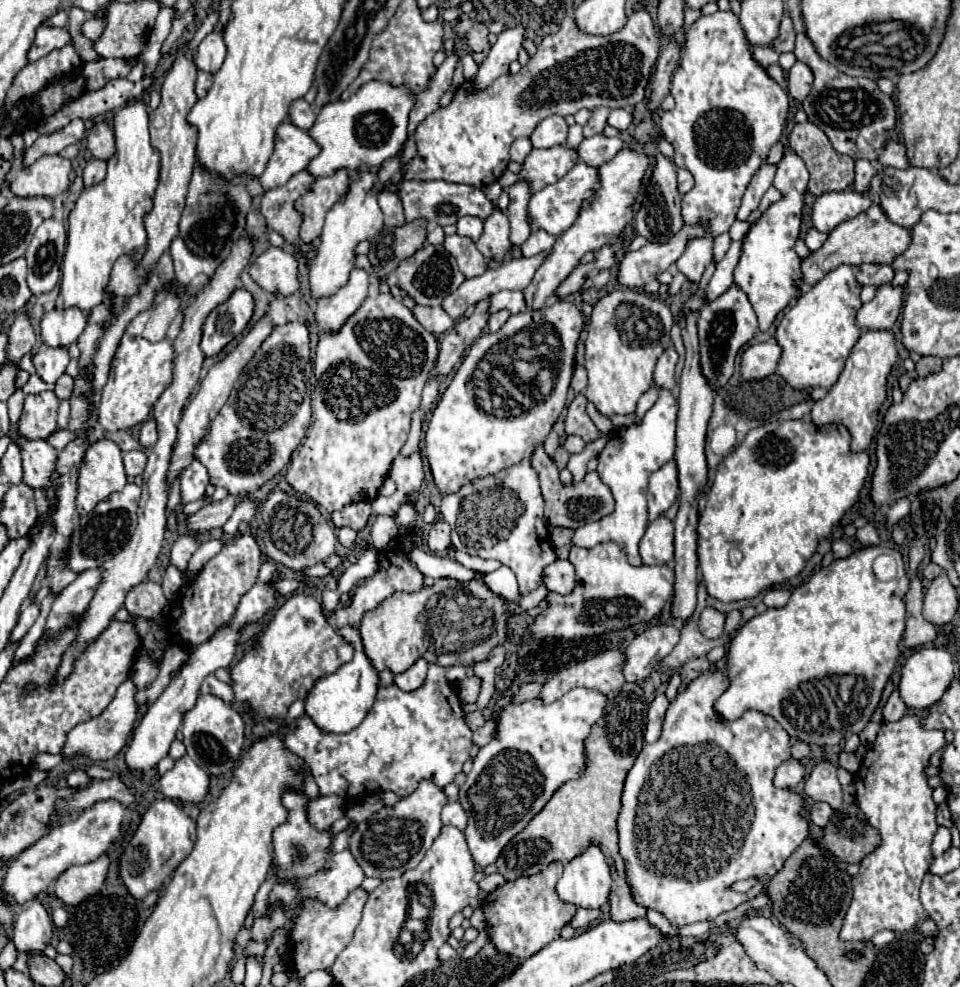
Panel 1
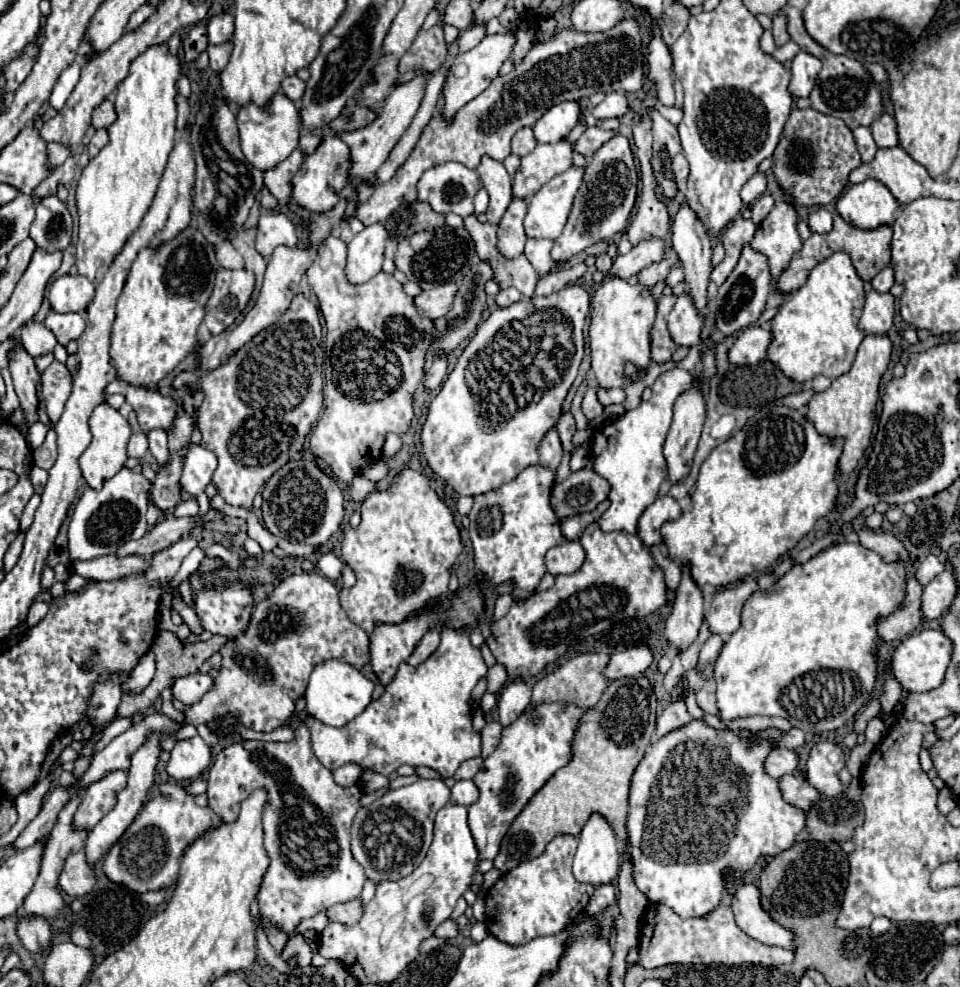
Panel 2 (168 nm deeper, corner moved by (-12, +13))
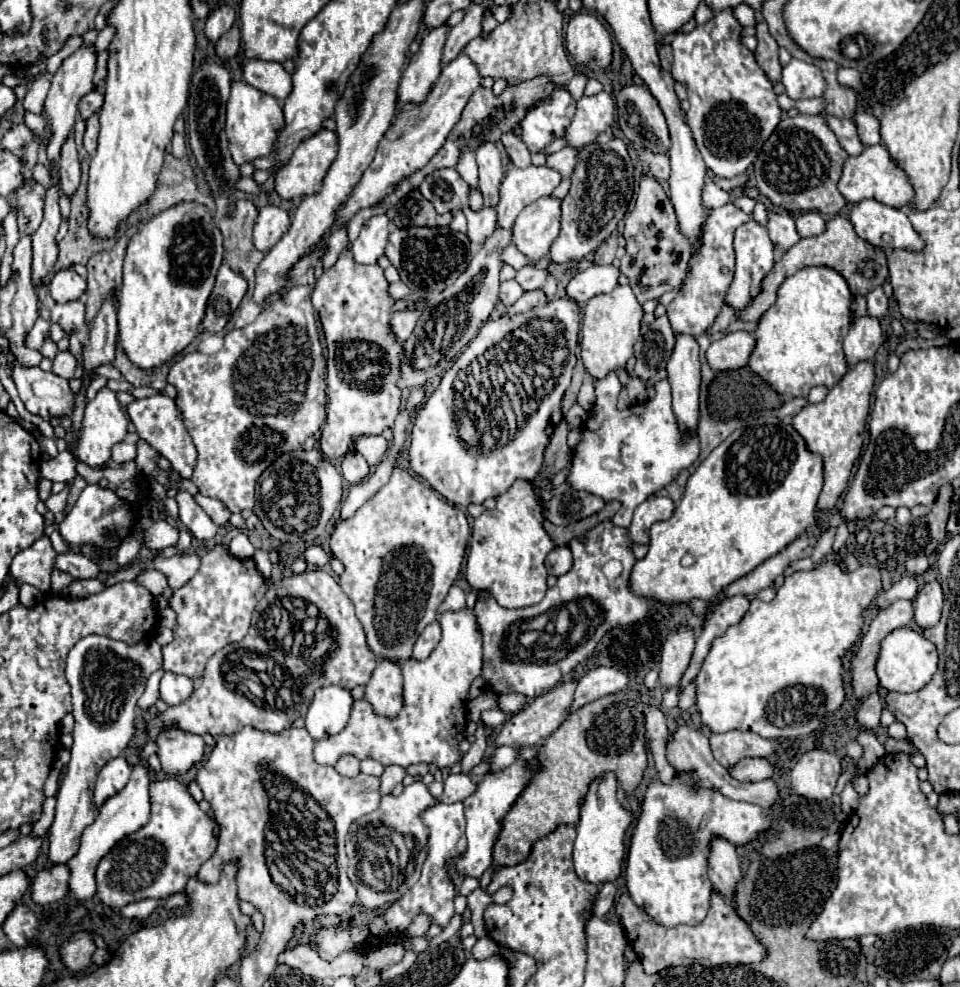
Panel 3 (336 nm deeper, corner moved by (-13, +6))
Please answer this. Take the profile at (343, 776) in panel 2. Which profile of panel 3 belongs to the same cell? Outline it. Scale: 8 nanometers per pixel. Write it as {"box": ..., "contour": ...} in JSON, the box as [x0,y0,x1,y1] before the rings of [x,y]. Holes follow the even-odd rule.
{"box":[334,756,360,778],"contour":[[[342,756],[334,768],[336,768],[342,776],[354,778],[354,776],[360,774],[360,760],[358,760],[356,756]]]}

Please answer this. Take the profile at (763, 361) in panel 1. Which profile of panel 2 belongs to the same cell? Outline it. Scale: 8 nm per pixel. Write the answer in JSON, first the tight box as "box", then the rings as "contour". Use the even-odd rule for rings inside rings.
{"box":[729,327,773,365],"contour":[[[747,327],[737,335],[737,341],[729,351],[729,361],[735,365],[757,365],[765,361],[771,339],[773,335],[767,327]]]}

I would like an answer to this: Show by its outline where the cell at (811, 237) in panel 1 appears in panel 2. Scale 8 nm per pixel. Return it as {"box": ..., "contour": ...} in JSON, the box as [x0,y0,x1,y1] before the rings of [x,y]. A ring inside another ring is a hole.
{"box":[807,209,833,233],"contour":[[[817,209],[809,215],[807,219],[807,225],[813,233],[829,233],[829,229],[833,227],[833,219],[831,219],[831,213],[827,209]]]}

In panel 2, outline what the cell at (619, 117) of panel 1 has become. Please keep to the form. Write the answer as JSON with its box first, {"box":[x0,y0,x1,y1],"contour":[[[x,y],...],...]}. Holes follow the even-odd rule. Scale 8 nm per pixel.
{"box":[593,93,629,119],"contour":[[[607,93],[605,101],[597,107],[593,107],[595,119],[607,119],[607,117],[623,117],[629,111],[629,103],[625,93]]]}

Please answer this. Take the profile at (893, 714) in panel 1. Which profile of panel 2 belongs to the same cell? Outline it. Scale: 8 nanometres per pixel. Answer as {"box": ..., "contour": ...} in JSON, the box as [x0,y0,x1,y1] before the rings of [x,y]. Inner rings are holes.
{"box":[881,679,903,711],"contour":[[[889,679],[885,683],[885,687],[883,687],[883,693],[881,693],[881,707],[883,707],[883,711],[891,711],[901,701],[901,695],[903,695],[901,683],[897,679]]]}

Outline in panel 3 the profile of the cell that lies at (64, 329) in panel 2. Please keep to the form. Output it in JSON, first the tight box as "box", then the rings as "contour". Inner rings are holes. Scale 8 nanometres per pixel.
{"box":[52,300,84,334],"contour":[[[70,300],[66,304],[54,304],[52,308],[52,322],[58,322],[66,334],[84,326],[84,302]]]}

